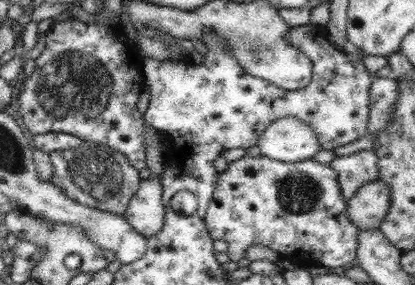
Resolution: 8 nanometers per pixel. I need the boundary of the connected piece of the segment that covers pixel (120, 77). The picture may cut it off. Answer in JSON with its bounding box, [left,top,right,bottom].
[18,19,145,171]

